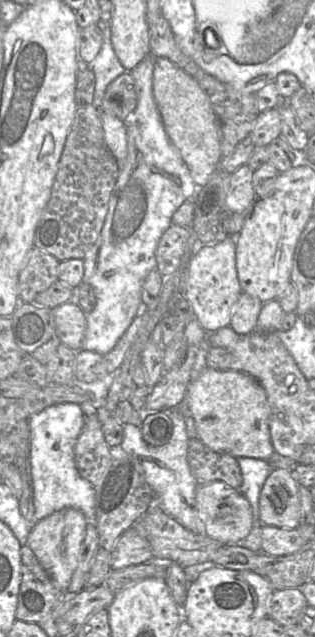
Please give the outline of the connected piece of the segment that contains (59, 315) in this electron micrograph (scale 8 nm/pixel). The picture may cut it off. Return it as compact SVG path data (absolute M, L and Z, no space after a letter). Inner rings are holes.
M75 301L52 308L52 313L61 343L75 352L81 350L87 327L86 313Z

